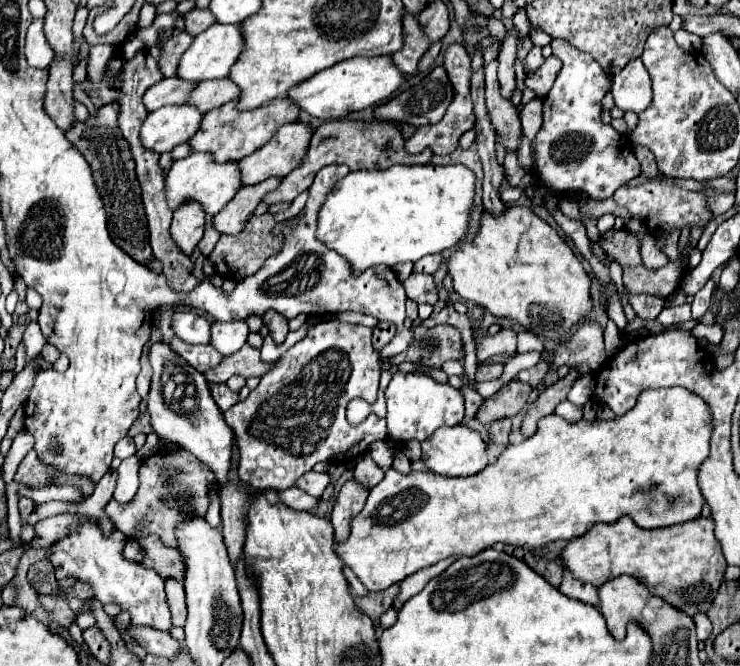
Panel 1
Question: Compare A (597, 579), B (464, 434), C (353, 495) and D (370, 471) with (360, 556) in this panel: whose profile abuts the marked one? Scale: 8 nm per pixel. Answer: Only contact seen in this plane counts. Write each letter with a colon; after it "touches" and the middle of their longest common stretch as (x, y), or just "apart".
A: touches (635, 523)
B: touches (457, 476)
C: touches (354, 518)
D: touches (379, 482)

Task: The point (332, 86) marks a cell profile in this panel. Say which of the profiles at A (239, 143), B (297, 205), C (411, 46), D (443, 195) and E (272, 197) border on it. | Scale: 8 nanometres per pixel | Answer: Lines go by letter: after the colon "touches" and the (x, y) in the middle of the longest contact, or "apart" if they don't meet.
A: touches (293, 103)
B: apart
C: touches (396, 67)
D: apart
E: touches (333, 120)

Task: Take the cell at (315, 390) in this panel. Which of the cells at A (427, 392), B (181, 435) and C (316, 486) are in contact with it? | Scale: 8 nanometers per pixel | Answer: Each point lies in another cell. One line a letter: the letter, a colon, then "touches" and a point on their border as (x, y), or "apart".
A: touches (386, 427)
B: touches (230, 427)
C: touches (301, 475)

